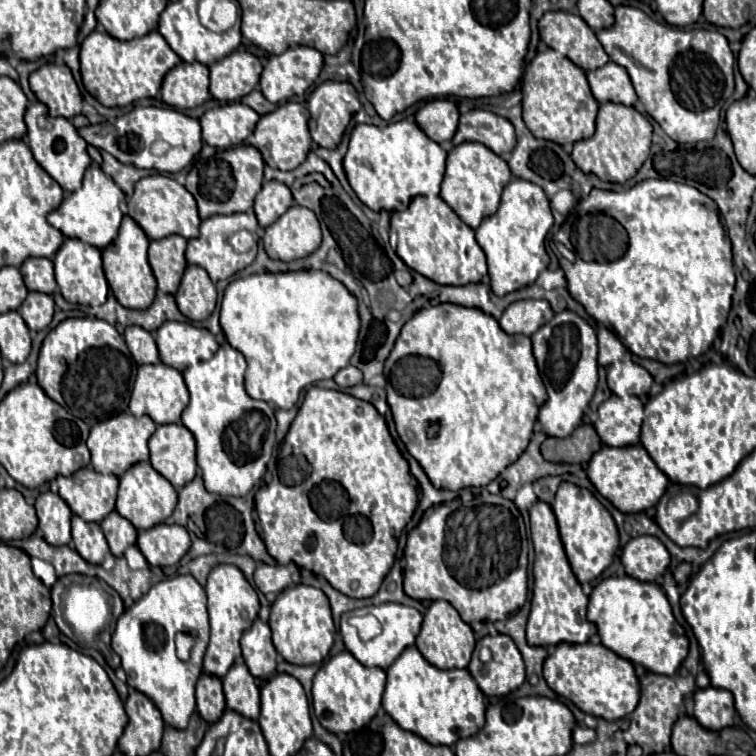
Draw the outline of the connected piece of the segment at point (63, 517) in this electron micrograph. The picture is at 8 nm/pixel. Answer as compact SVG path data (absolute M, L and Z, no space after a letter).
M52 492L40 494L36 500L38 528L50 546L70 544L70 518L72 512L66 502Z

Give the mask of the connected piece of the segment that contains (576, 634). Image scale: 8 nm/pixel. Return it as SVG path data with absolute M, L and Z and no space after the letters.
M538 500L530 508L530 536L534 544L534 590L532 610L526 624L526 642L530 646L556 646L556 644L584 644L596 634L596 626L586 618L588 598L584 596L562 546L556 516L550 504Z

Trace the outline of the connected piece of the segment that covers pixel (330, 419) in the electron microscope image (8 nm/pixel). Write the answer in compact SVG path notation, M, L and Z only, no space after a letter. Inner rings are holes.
M312 386L304 402L294 418L282 446L280 446L280 472L290 472L290 480L286 482L280 476L280 482L270 482L268 486L256 492L256 514L260 526L264 528L264 544L268 554L278 564L294 562L300 568L306 568L314 574L324 576L336 590L352 598L370 598L378 592L384 576L390 572L394 564L394 554L398 550L396 532L402 532L410 522L414 508L418 504L416 488L410 484L408 462L402 458L398 446L394 444L384 418L376 412L370 402L358 400L344 392L324 390ZM312 490L320 490L324 514L316 514L312 508ZM360 516L360 540L352 542L344 534L344 518ZM352 582L360 586L356 590L350 588Z

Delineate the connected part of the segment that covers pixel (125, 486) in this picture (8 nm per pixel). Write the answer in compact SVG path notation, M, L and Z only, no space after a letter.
M140 462L134 464L130 470L124 472L124 476L120 476L120 488L118 488L118 500L116 500L116 512L122 514L122 518L130 520L134 528L138 530L146 530L150 526L156 526L160 522L164 522L176 508L178 502L178 494L172 488L172 484L160 476L150 462Z

